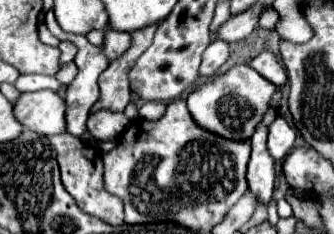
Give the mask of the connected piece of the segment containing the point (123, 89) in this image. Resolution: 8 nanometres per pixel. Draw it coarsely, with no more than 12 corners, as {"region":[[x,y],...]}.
{"region":[[156,26],[132,34],[134,46],[98,78],[98,110],[124,112],[128,72],[150,46]]}

